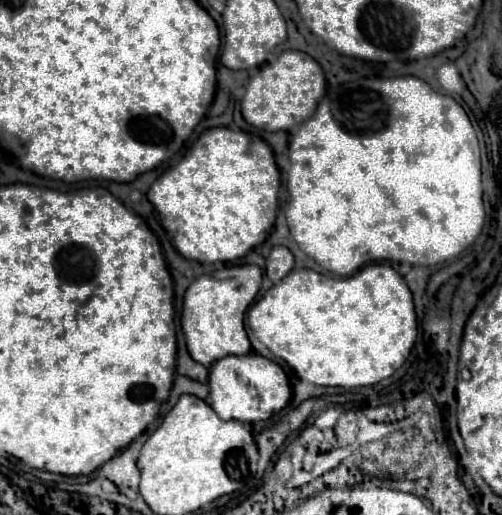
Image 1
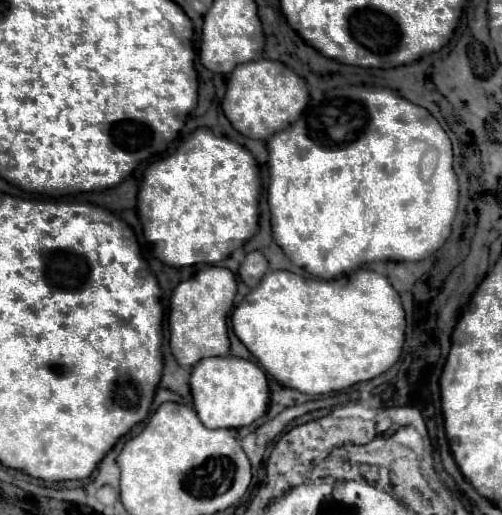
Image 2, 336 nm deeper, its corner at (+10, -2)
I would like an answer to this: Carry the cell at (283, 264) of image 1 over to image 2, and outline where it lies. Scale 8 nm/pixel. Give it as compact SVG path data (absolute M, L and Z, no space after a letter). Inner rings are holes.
M250 252L238 270L240 278L248 288L256 288L256 284L264 278L266 272L268 272L268 260L264 258L262 252Z

